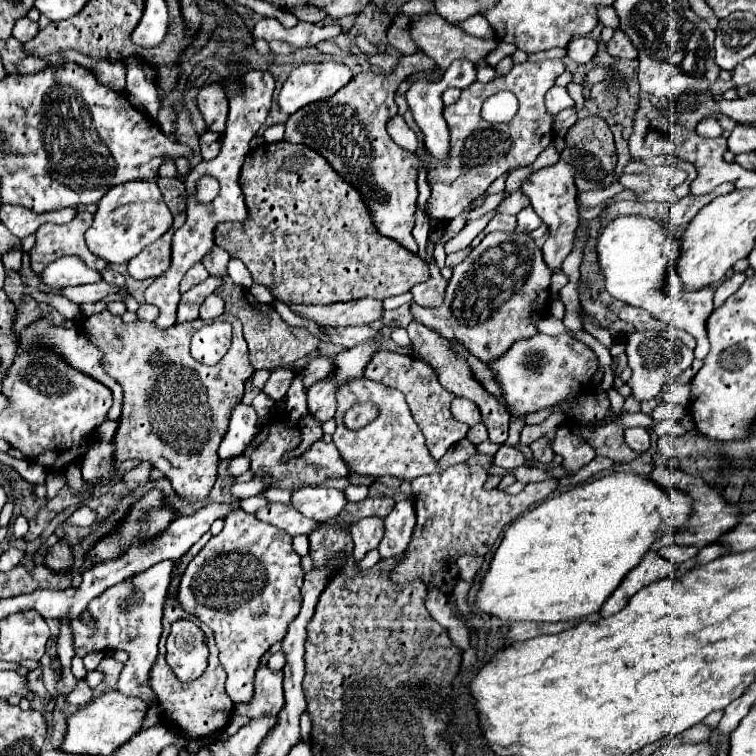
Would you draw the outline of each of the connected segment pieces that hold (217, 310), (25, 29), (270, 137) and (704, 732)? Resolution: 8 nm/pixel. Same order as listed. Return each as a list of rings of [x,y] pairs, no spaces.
[[[217,294],[207,296],[205,302],[201,304],[201,318],[203,320],[215,320],[223,312],[225,312],[225,304],[223,304],[223,300]]]
[[[21,18],[21,20],[17,20],[17,24],[13,26],[13,38],[17,38],[21,44],[33,40],[33,38],[37,36],[37,32],[39,32],[39,24],[31,22],[29,18]]]
[[[275,124],[275,126],[269,126],[269,128],[265,128],[265,132],[263,132],[263,140],[265,142],[279,142],[279,140],[283,140],[283,124]]]
[[[697,724],[697,726],[693,726],[693,728],[689,728],[687,732],[683,732],[681,734],[681,742],[683,744],[693,744],[693,742],[705,742],[705,740],[709,740],[711,738],[711,728],[707,726],[707,724]]]

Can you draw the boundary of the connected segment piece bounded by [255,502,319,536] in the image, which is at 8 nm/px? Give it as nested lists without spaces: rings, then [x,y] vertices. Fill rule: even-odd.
[[[271,502],[271,504],[267,504],[265,508],[259,508],[259,510],[255,512],[255,516],[257,516],[261,522],[275,524],[277,528],[285,530],[285,532],[291,534],[291,536],[309,534],[315,526],[319,526],[319,522],[309,520],[307,516],[301,516],[301,514],[299,514],[295,508],[291,508],[289,504],[279,504],[279,502]]]

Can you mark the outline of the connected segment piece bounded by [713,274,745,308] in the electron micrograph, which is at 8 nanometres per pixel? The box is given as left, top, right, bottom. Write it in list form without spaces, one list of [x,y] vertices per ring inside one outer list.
[[[733,274],[729,280],[725,280],[725,282],[715,290],[715,296],[713,296],[715,308],[719,308],[733,292],[737,292],[743,282],[745,282],[745,274]]]

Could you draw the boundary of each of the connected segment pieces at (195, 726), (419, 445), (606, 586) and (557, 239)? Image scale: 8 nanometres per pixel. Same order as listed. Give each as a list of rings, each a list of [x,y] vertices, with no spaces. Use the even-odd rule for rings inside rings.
[[[167,594],[165,598],[165,606],[163,606],[163,636],[161,636],[161,642],[159,642],[159,656],[149,672],[149,686],[153,688],[155,696],[157,696],[157,704],[161,708],[161,716],[165,716],[165,722],[173,728],[177,728],[179,732],[185,732],[187,736],[211,736],[211,732],[219,732],[223,730],[229,723],[233,716],[235,704],[231,701],[225,691],[226,673],[221,668],[221,662],[217,658],[217,646],[215,646],[215,640],[213,640],[213,632],[209,626],[205,626],[201,620],[197,620],[193,614],[185,612],[181,606],[179,606],[179,600],[177,598],[171,598]],[[179,618],[187,618],[187,620],[193,620],[203,632],[205,632],[205,638],[207,638],[207,646],[209,646],[209,666],[205,668],[203,676],[193,680],[193,682],[179,682],[175,678],[175,674],[171,672],[171,668],[167,668],[167,662],[165,662],[165,646],[163,646],[163,638],[167,638],[167,630],[171,628],[171,624]]]
[[[367,378],[347,380],[347,382],[339,384],[337,386],[335,422],[337,422],[337,430],[333,434],[333,442],[335,442],[341,458],[345,460],[345,464],[349,464],[349,468],[357,474],[371,474],[375,478],[379,478],[383,474],[393,474],[403,480],[413,480],[417,476],[437,472],[437,462],[431,458],[431,454],[425,446],[425,438],[409,412],[405,396],[401,396],[401,392],[395,392],[393,388],[389,388],[385,384],[377,384]],[[367,400],[379,404],[377,420],[373,420],[371,424],[367,424],[365,428],[357,430],[357,432],[347,430],[343,424],[345,410],[357,402],[367,402]]]
[[[617,472],[567,492],[559,492],[537,504],[531,512],[517,518],[489,564],[481,580],[475,606],[499,620],[533,620],[533,622],[567,622],[583,620],[601,610],[607,596],[615,592],[625,574],[635,568],[653,540],[663,536],[669,526],[683,526],[691,514],[691,498],[685,492],[671,492],[637,474]]]
[[[559,160],[549,168],[541,168],[531,174],[531,178],[521,186],[521,190],[531,200],[531,206],[537,212],[537,216],[549,226],[549,238],[543,246],[543,258],[545,264],[551,268],[551,272],[557,272],[565,256],[571,252],[573,234],[575,228],[579,226],[579,212],[577,212],[579,206],[577,206],[577,188],[573,182],[573,166]]]

